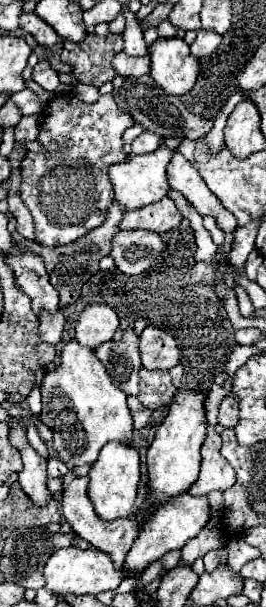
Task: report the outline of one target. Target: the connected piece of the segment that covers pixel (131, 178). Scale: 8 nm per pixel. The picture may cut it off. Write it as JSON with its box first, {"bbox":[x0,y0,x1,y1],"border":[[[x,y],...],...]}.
{"bbox":[108,134,184,210],"border":[[[182,134],[168,136],[160,142],[160,146],[154,152],[138,154],[138,156],[130,154],[128,160],[124,160],[122,164],[114,164],[114,168],[110,168],[108,174],[110,174],[110,180],[114,184],[114,194],[116,194],[114,198],[122,200],[122,204],[126,204],[126,210],[154,204],[154,202],[162,200],[168,194],[170,186],[168,186],[168,180],[166,180],[166,166],[168,166],[172,154],[182,144],[182,140],[184,140]]]}

